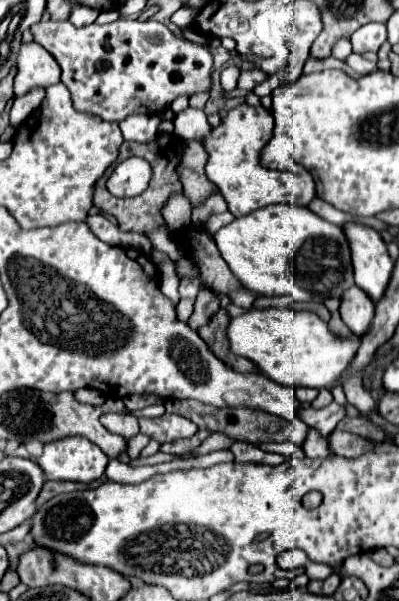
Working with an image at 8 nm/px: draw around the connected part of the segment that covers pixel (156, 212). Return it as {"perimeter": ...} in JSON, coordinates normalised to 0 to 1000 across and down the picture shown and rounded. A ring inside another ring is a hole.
{"perimeter":[[[396,223],[396,230],[391,230],[386,236],[376,236],[376,240],[311,236],[311,240],[301,243],[293,266],[256,290],[251,303],[236,306],[236,343],[246,343],[261,356],[286,359],[286,363],[296,366],[296,379],[311,383],[311,386],[351,386],[351,389],[361,389],[366,383],[381,383],[381,379],[411,373],[411,366],[406,366],[406,359],[401,359],[401,346],[416,339],[416,333],[421,333],[426,323],[456,316],[451,293],[446,293],[446,286],[436,283],[441,273],[446,273],[446,266],[451,266],[451,253],[456,253],[456,233],[451,233],[446,226],[436,226],[436,223]],[[321,260],[351,260],[351,263],[371,266],[376,276],[381,276],[381,290],[386,290],[386,293],[381,293],[381,300],[376,300],[376,309],[371,309],[356,323],[346,323],[346,326],[336,326],[336,329],[291,329],[291,326],[271,323],[271,316],[266,316],[266,300],[276,296],[276,290],[281,290],[286,280],[306,270],[306,266],[316,266]]]}

